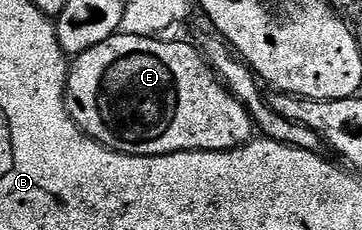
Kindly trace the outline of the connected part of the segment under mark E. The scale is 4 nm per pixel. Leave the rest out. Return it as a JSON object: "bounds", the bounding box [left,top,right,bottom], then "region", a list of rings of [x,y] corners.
{"bounds":[66,31,254,157],"region":[[[121,31],[115,33],[110,39],[106,39],[106,43],[98,43],[98,47],[90,47],[90,51],[79,54],[71,62],[68,70],[68,91],[66,94],[68,110],[78,123],[78,127],[84,133],[89,133],[95,141],[100,141],[108,149],[114,150],[115,153],[138,155],[139,157],[161,157],[171,153],[189,153],[190,151],[226,151],[247,145],[254,137],[254,133],[252,133],[254,122],[247,107],[229,91],[228,86],[213,72],[211,66],[202,56],[201,50],[196,45],[187,45],[184,41],[184,39],[179,39],[172,42],[162,42],[156,38],[140,38],[138,35],[130,35]]]}

